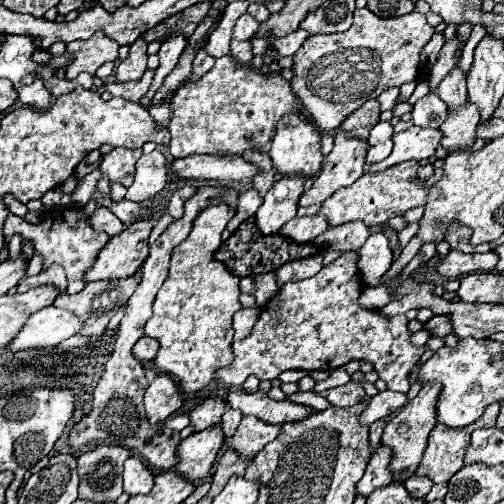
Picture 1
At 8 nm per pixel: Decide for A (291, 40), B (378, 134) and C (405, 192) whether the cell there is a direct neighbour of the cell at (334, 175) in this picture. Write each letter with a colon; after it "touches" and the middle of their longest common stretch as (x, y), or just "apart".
A: apart
B: touches (365, 154)
C: touches (343, 186)

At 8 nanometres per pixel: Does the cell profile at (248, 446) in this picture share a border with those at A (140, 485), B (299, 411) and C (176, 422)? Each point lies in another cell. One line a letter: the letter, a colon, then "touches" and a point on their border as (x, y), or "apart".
A: apart
B: touches (261, 419)
C: apart

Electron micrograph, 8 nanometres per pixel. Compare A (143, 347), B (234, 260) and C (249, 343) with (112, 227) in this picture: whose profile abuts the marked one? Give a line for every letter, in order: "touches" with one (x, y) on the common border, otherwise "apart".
A: apart
B: apart
C: apart

